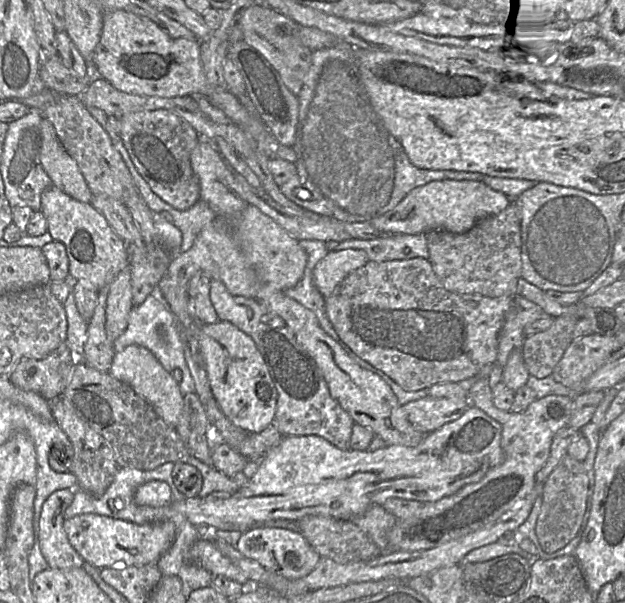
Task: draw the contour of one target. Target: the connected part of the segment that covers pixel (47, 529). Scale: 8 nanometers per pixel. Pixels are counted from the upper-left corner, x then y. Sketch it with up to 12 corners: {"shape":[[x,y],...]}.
{"shape":[[73,489],[44,501],[37,543],[50,568],[86,563],[64,529]]}

